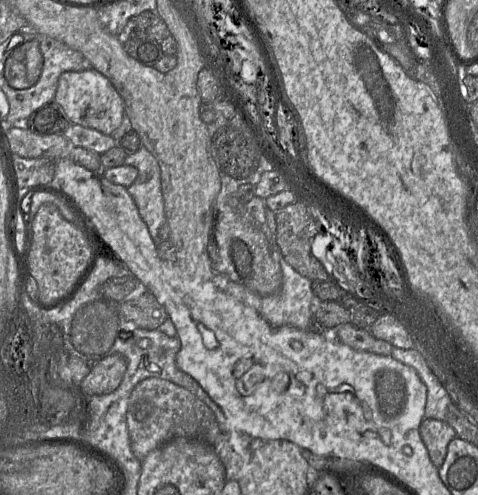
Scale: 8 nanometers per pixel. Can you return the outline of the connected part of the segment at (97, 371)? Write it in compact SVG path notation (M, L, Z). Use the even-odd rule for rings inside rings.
M112 355L95 364L79 387L88 396L106 395L120 385L127 369L122 355Z

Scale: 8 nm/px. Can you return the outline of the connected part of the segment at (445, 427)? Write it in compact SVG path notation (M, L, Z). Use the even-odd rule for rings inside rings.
M424 418L419 426L419 432L431 462L435 467L441 467L448 444L456 437L454 429L445 421Z

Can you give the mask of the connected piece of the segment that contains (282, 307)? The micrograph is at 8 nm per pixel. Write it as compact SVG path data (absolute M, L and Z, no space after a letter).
M267 207L266 221L260 229L266 236L270 248L272 247L274 251L272 252L273 258L277 260L281 266L283 282L280 291L271 296L261 297L249 288L241 284L229 281L226 286L225 292L240 303L255 309L271 325L281 326L281 322L283 321L295 321L298 323L305 323L306 325L312 325L313 327L312 316L314 314L314 305L316 304L316 302L322 301L317 300L314 296L312 291L312 281L300 275L284 260L276 241L276 213L271 211Z

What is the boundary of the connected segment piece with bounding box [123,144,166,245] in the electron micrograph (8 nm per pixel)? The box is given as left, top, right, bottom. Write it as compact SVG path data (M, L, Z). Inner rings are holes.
M141 144L141 149L135 154L127 155L123 166L133 167L138 172L137 178L127 191L152 239L159 245L158 231L166 224L159 164Z

